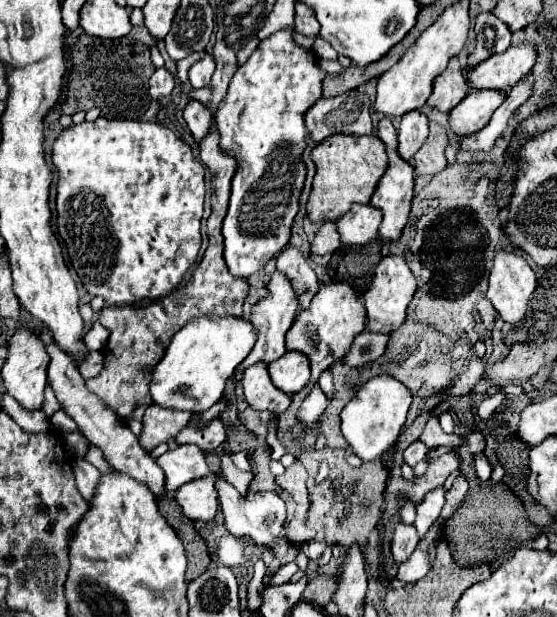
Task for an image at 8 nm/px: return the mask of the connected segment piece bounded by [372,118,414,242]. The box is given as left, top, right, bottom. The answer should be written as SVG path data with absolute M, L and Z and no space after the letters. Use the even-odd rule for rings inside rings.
M382 118L382 122L378 124L378 138L384 140L386 144L386 152L388 152L388 160L390 160L390 168L386 170L386 174L382 176L382 180L378 182L378 188L372 196L372 206L376 206L378 210L382 210L382 224L380 224L380 238L382 240L398 240L404 226L408 224L408 214L410 214L410 204L412 204L412 188L414 188L414 170L410 164L406 164L398 152L396 152L396 146L398 146L398 140L396 140L396 128L392 126L390 118Z

